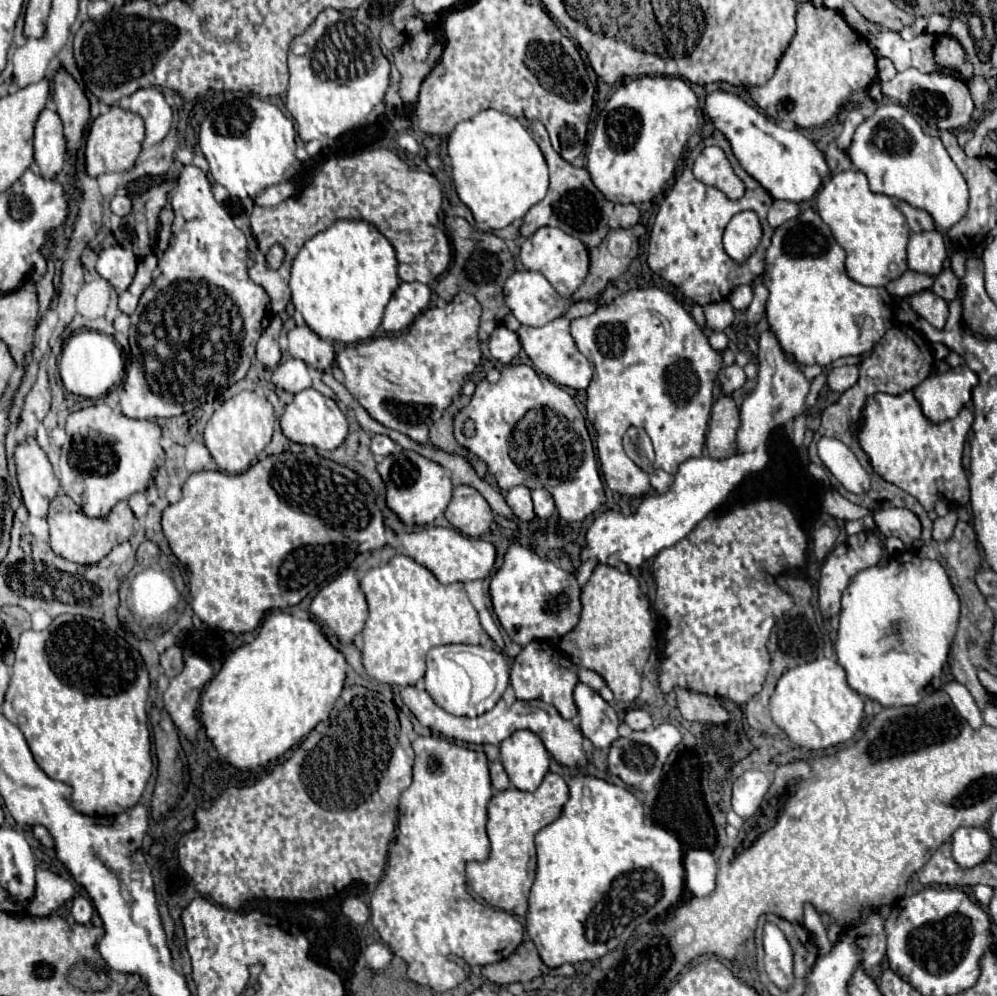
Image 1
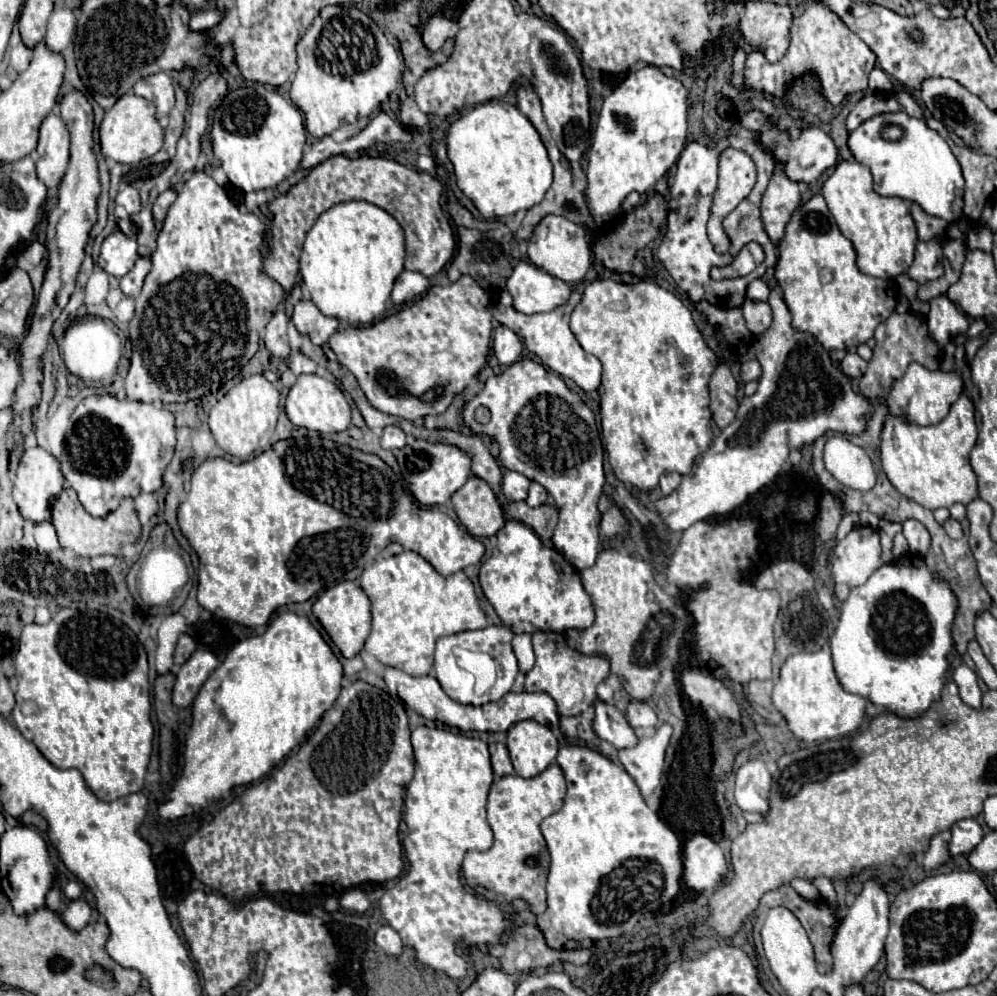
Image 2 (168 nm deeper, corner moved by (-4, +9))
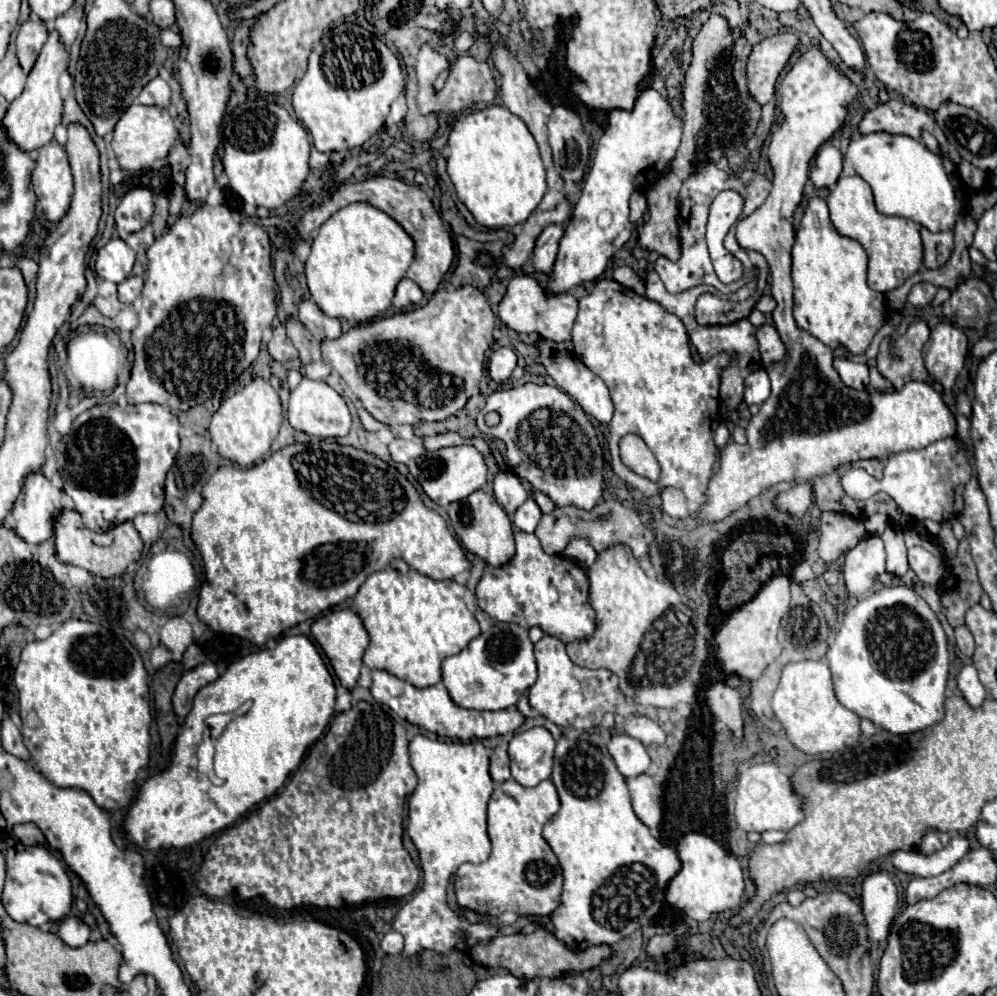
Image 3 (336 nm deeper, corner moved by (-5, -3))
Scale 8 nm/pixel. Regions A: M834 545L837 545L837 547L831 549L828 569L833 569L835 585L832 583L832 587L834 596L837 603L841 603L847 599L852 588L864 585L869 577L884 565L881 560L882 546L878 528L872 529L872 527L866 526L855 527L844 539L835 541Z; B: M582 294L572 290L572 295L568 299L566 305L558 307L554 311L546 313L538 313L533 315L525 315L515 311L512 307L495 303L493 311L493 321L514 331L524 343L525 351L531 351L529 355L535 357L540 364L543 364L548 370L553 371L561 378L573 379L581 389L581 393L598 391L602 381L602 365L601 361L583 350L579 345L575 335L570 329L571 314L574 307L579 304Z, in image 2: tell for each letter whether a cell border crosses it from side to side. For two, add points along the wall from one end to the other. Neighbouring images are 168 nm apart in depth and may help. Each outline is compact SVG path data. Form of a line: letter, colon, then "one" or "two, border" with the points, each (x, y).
A: one
B: one

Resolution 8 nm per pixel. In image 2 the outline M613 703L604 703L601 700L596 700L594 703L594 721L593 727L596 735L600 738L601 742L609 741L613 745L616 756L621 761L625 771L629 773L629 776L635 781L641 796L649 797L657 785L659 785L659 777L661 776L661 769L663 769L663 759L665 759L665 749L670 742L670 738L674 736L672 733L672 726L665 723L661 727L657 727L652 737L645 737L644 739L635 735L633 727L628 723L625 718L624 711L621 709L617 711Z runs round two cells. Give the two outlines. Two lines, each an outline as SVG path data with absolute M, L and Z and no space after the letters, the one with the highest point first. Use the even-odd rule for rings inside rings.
M596 700L594 703L593 727L601 742L609 741L613 745L614 751L621 749L635 748L639 737L635 735L633 727L625 718L624 711L617 711L613 703L604 703Z
M667 723L657 727L654 734L652 737L641 738L635 748L621 749L616 752L621 765L635 781L641 796L645 799L659 785L665 749L668 747L670 738L674 736L672 726Z

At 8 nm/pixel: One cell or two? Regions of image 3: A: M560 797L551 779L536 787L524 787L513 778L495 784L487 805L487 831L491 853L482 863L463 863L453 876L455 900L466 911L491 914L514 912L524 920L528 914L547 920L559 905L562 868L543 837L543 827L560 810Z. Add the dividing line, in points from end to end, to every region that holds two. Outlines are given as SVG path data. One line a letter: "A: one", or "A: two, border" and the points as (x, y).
A: one

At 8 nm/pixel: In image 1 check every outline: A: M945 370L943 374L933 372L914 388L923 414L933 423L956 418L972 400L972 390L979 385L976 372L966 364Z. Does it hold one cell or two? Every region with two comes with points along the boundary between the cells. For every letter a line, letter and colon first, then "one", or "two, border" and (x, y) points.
A: one

